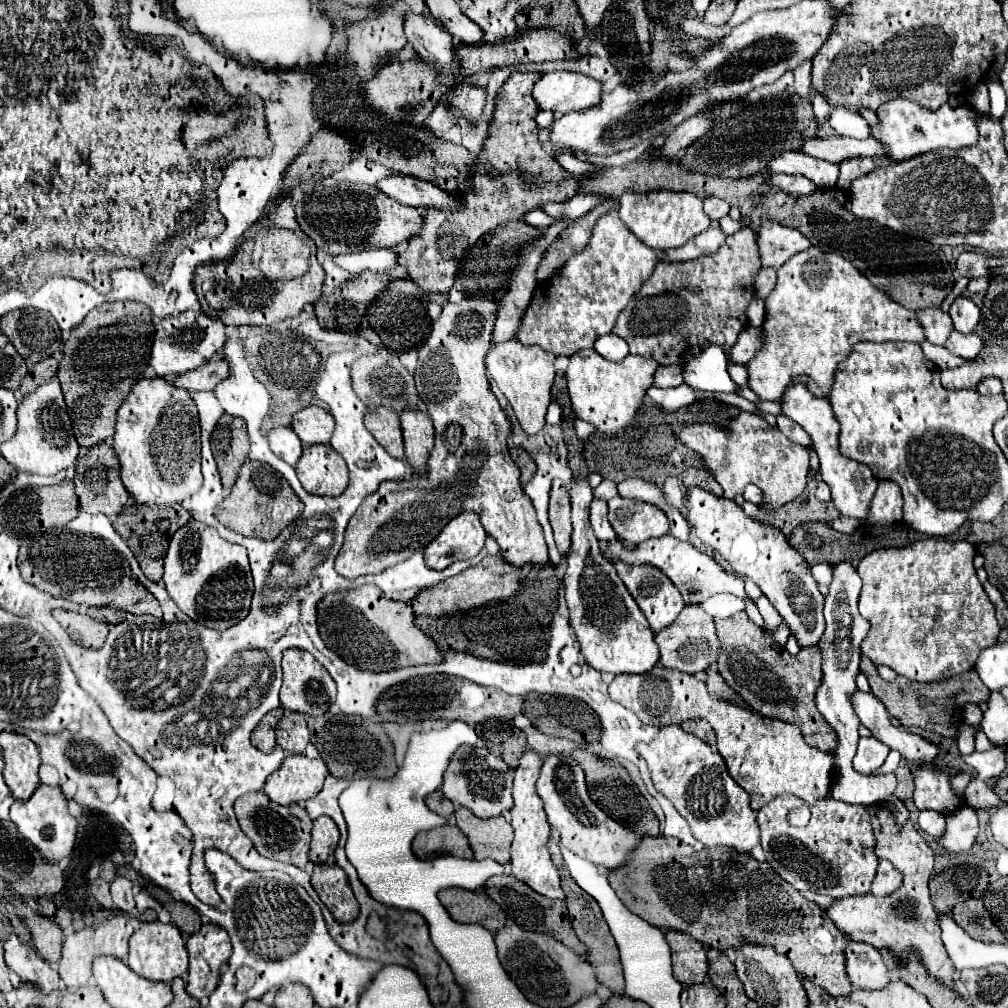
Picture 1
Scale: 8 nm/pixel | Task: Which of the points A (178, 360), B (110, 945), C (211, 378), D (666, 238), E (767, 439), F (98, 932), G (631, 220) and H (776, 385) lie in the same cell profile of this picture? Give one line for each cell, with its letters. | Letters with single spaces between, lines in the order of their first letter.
A
B F
C
D G
E
H

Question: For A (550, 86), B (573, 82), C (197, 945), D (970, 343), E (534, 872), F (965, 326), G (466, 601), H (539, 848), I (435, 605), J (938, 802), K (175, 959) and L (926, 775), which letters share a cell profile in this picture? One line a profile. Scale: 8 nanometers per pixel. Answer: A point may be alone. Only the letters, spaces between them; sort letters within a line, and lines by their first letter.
A B
C
D
E H
F
G I
J L
K

